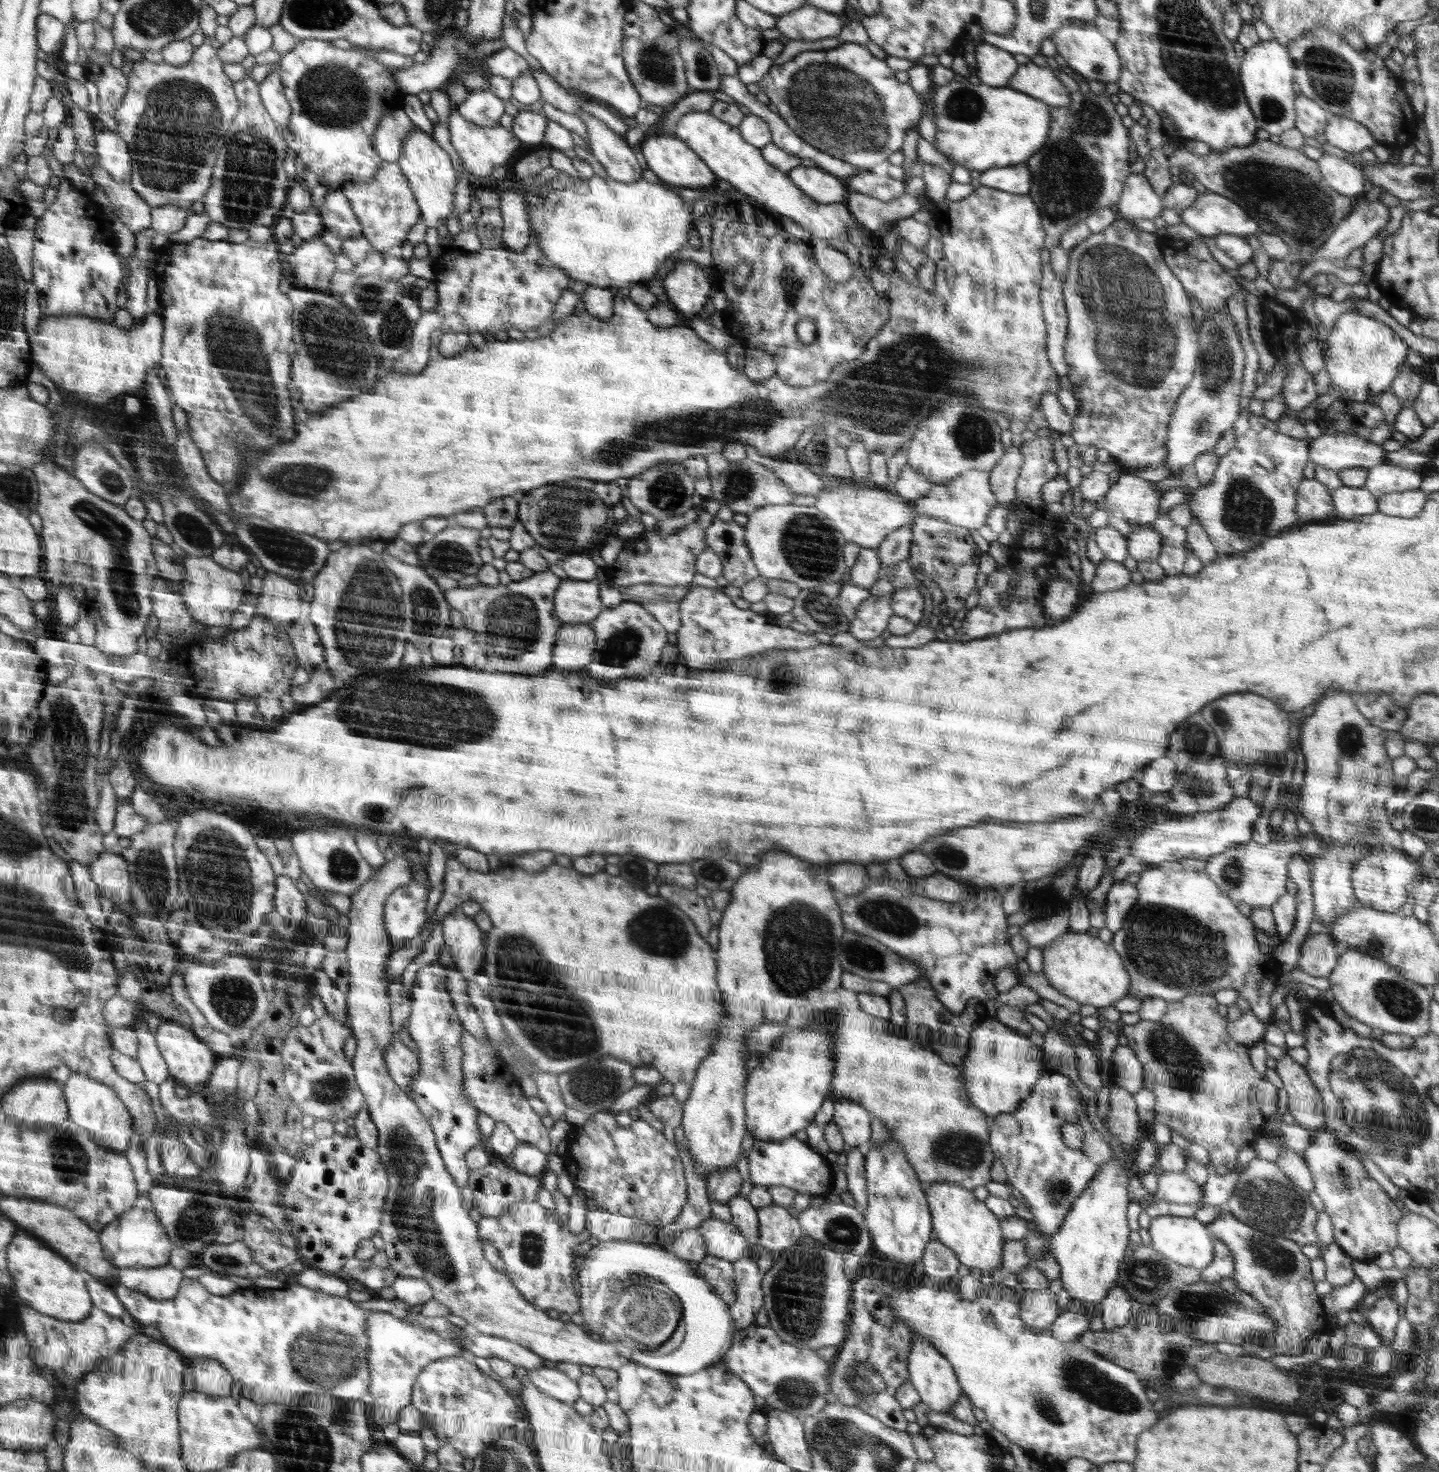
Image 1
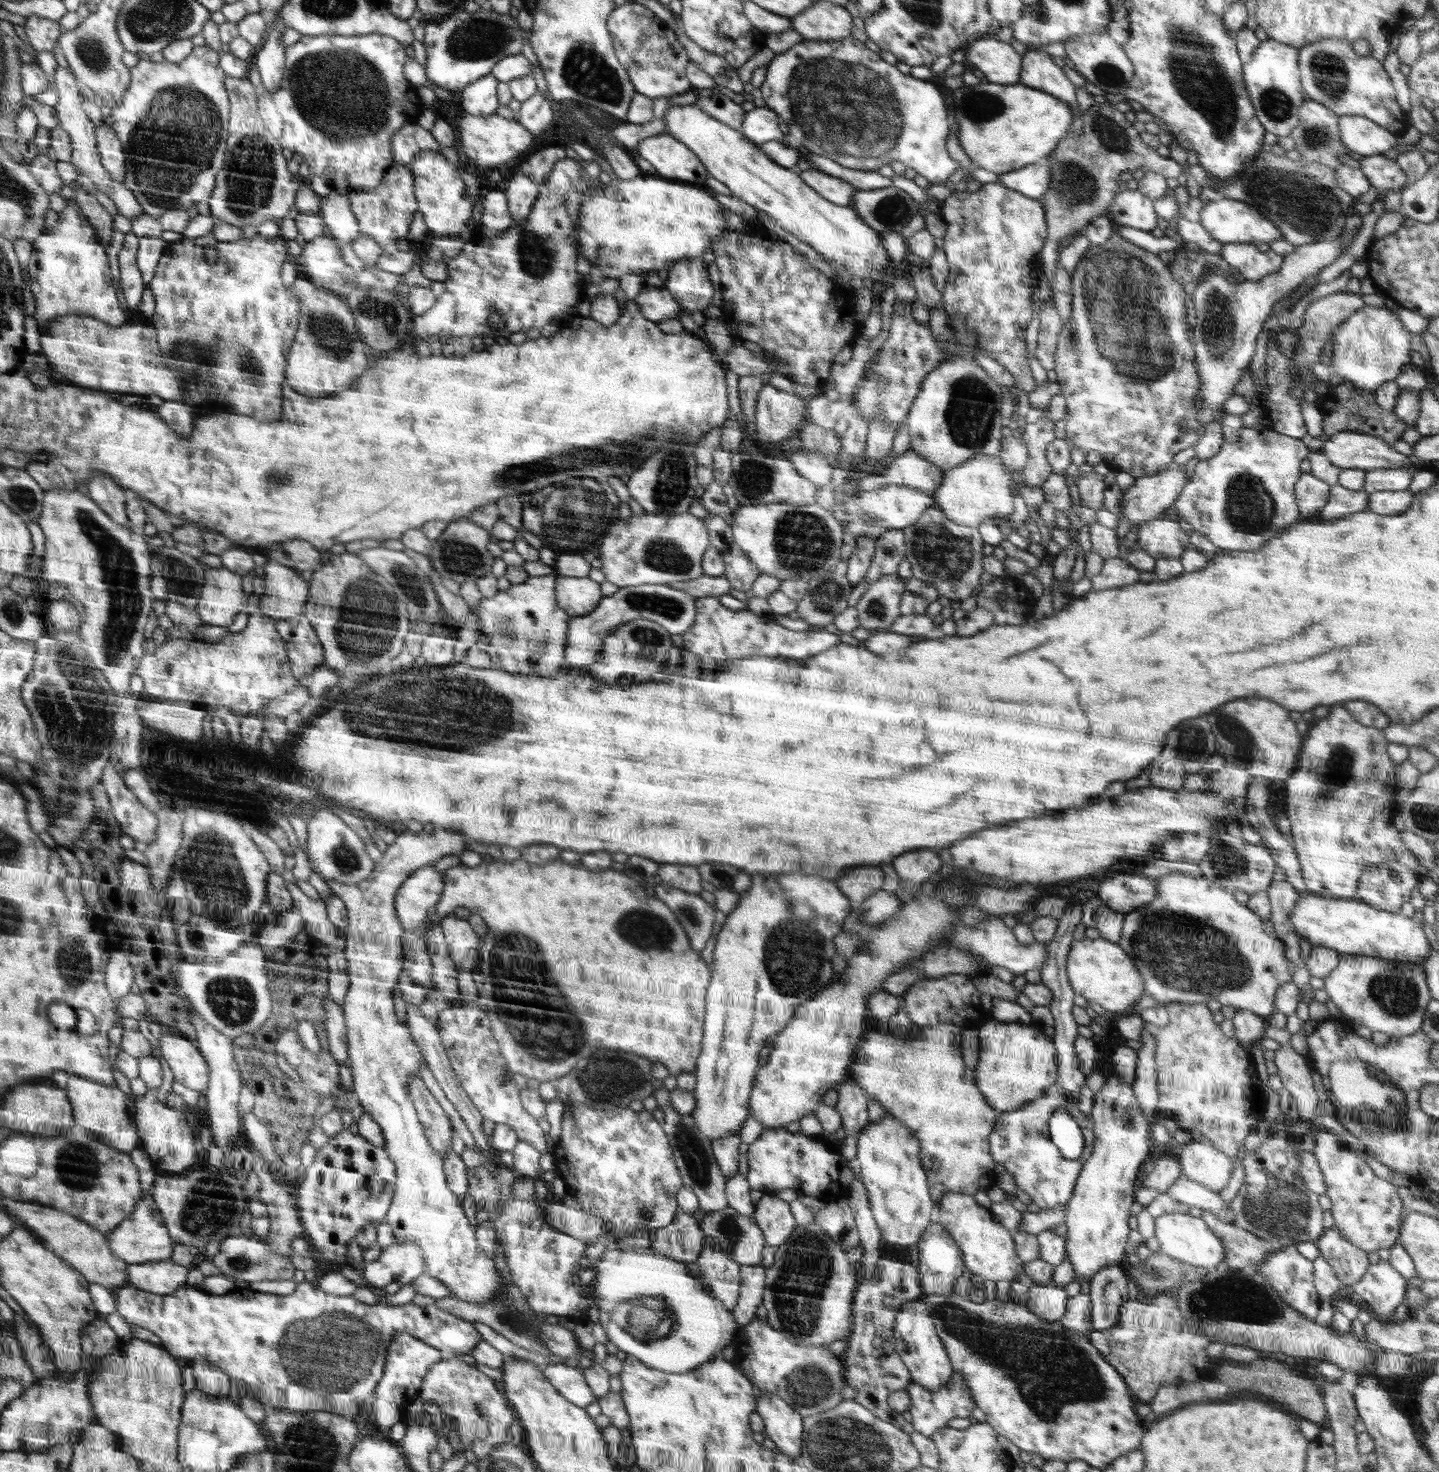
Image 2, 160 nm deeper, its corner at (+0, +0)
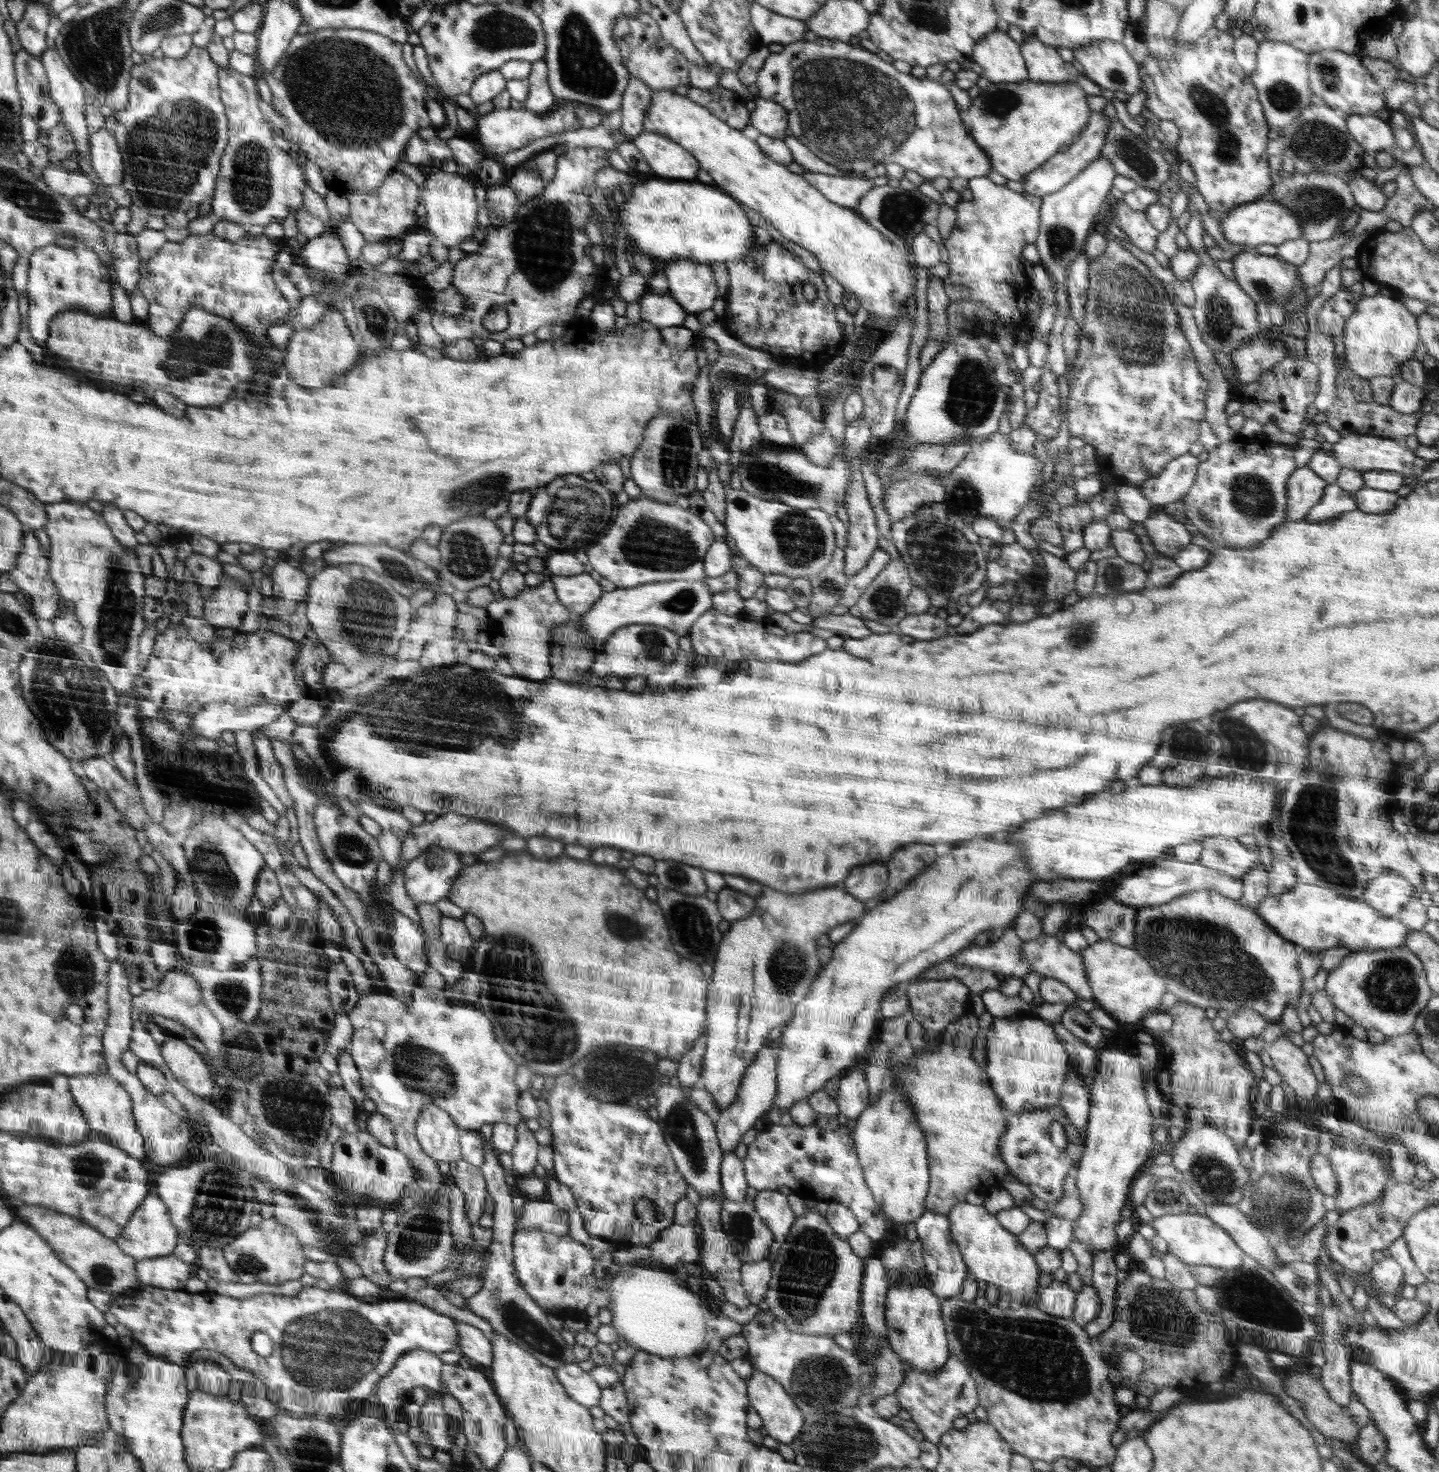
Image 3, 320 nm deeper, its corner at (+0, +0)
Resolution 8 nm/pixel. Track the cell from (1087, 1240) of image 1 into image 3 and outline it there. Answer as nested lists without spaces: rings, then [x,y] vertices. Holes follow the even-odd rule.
[[[1105,1050],[1097,1060],[1097,1074],[1094,1084],[1089,1089],[1090,1108],[1085,1130],[1085,1147],[1083,1155],[1077,1164],[1076,1194],[1083,1204],[1082,1214],[1073,1221],[1073,1236],[1075,1240],[1090,1245],[1096,1251],[1121,1251],[1122,1246],[1117,1239],[1114,1228],[1122,1219],[1121,1208],[1129,1206],[1130,1189],[1133,1181],[1151,1162],[1152,1147],[1157,1146],[1153,1137],[1153,1116],[1143,1087],[1144,1072],[1135,1053],[1126,1050]]]

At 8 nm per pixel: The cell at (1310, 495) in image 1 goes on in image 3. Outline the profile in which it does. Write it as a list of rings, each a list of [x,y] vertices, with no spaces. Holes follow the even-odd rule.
[[[1307,466],[1296,468],[1287,480],[1287,503],[1285,508],[1288,522],[1301,521],[1308,511],[1322,498],[1327,482]]]

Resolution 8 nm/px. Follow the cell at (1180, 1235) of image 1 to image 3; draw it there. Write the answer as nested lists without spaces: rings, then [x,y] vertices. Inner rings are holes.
[[[1187,1212],[1159,1216],[1152,1222],[1156,1234],[1163,1238],[1168,1245],[1168,1251],[1172,1252],[1186,1264],[1208,1264],[1216,1268],[1233,1269],[1242,1266],[1244,1258],[1243,1250],[1232,1240],[1232,1237],[1218,1226],[1207,1215]]]

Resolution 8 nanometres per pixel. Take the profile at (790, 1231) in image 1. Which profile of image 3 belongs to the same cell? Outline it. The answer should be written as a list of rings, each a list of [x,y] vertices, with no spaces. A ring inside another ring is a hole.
[[[766,1189],[758,1191],[754,1204],[755,1211],[772,1231],[773,1239],[783,1243],[795,1224],[794,1212],[790,1212],[786,1196],[780,1194],[780,1190]]]

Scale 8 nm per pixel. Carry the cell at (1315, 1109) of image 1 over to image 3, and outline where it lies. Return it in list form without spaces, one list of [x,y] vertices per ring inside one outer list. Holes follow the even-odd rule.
[[[1280,1035],[1266,1050],[1270,1054],[1274,1069],[1284,1078],[1288,1086],[1293,1088],[1296,1096],[1306,1105],[1319,1090],[1317,1081],[1309,1063],[1309,1057],[1301,1047],[1292,1044],[1286,1035]]]

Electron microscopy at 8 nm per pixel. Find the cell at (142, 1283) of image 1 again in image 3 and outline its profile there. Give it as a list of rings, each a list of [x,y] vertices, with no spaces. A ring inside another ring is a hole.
[[[174,1254],[140,1260],[137,1269],[140,1282],[144,1282],[145,1286],[176,1291],[182,1290],[182,1286],[186,1284],[192,1272],[190,1264],[180,1260]]]

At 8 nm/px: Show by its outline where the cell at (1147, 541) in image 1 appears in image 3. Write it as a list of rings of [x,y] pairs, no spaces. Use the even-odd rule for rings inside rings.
[[[1154,511],[1143,526],[1151,538],[1154,548],[1162,555],[1172,557],[1185,546],[1192,544],[1193,534],[1180,523],[1162,511]]]

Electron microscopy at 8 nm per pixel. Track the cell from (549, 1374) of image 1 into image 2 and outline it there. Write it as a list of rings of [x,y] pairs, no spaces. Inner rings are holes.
[[[554,1363],[542,1366],[542,1372],[562,1396],[567,1397],[572,1404],[580,1405],[580,1408],[586,1408],[598,1399],[592,1392],[592,1388],[589,1387],[583,1373],[576,1369],[576,1364]]]

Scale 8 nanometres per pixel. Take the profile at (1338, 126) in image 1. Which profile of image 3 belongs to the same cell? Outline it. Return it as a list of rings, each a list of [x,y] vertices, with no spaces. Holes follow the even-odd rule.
[[[1350,115],[1346,120],[1349,134],[1369,153],[1390,151],[1395,147],[1392,127],[1386,122],[1370,115]]]

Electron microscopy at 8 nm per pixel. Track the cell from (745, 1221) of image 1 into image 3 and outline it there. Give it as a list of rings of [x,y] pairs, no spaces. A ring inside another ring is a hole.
[[[734,1151],[723,1153],[722,1195],[726,1199],[733,1201],[744,1201],[748,1186],[743,1160],[739,1156],[736,1156]]]

